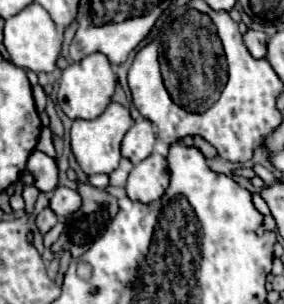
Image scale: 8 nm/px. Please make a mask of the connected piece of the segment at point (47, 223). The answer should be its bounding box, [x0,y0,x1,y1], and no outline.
[37,208,57,234]

